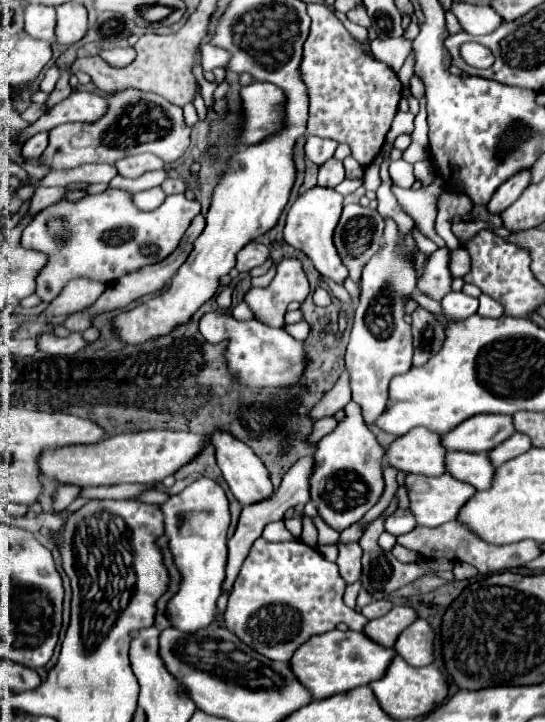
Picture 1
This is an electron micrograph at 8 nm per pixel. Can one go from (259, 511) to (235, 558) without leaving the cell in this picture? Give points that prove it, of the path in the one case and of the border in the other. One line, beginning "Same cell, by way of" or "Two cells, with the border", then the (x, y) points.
Same cell, by way of (250, 534)

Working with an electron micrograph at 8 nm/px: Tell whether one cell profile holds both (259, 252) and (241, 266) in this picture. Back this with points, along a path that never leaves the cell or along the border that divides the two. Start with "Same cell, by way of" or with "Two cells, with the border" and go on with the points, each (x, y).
Same cell, by way of (243, 260)

